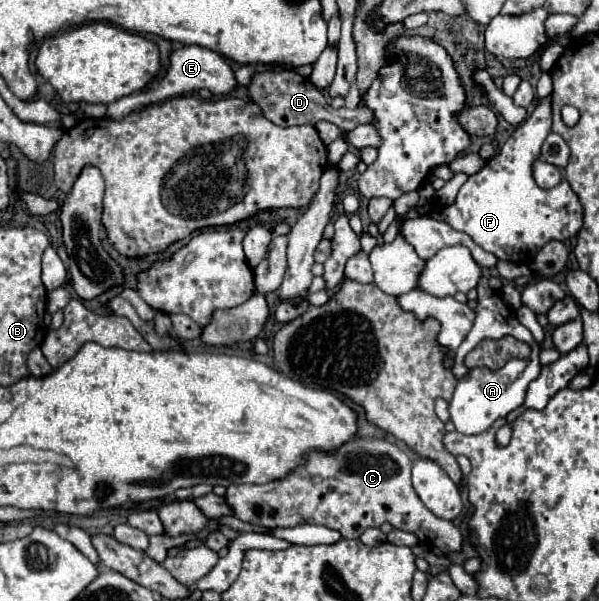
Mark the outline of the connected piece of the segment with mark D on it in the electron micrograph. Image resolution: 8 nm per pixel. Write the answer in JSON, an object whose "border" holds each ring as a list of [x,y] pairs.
{"border":[[[265,71],[265,73],[257,73],[249,85],[249,97],[259,103],[259,107],[263,107],[263,113],[267,119],[271,119],[275,125],[281,127],[291,127],[291,125],[303,125],[303,123],[311,123],[315,125],[317,121],[325,119],[329,123],[335,123],[343,133],[355,129],[357,125],[363,123],[373,123],[373,111],[369,107],[365,107],[363,103],[357,109],[333,109],[327,99],[323,97],[323,93],[305,77],[291,73],[291,71]]]}

